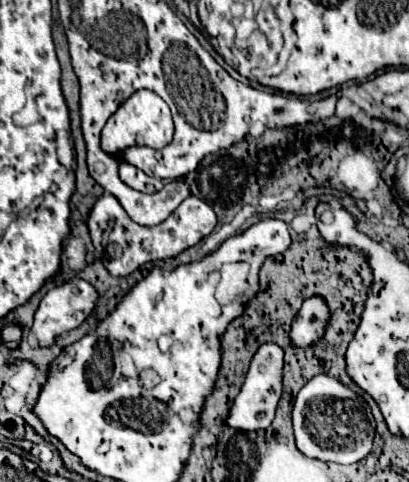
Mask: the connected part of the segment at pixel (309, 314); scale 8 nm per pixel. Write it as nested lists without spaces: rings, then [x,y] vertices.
[[[313,295],[303,301],[297,317],[291,323],[291,345],[293,347],[313,347],[325,335],[325,327],[329,323],[331,311],[327,301],[321,295]]]

